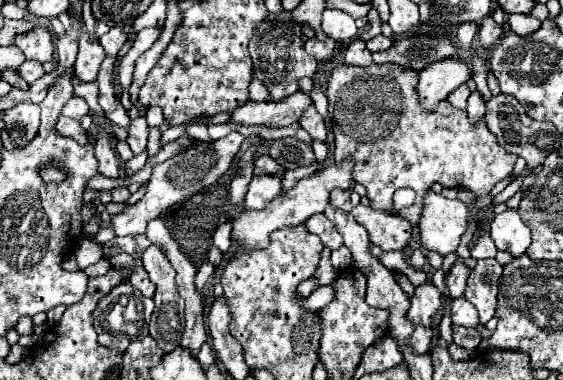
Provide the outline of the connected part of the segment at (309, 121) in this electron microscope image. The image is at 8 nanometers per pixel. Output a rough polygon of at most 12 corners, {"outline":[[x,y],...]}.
{"outline":[[308,106],[300,126],[316,140],[326,140],[324,118]]}

